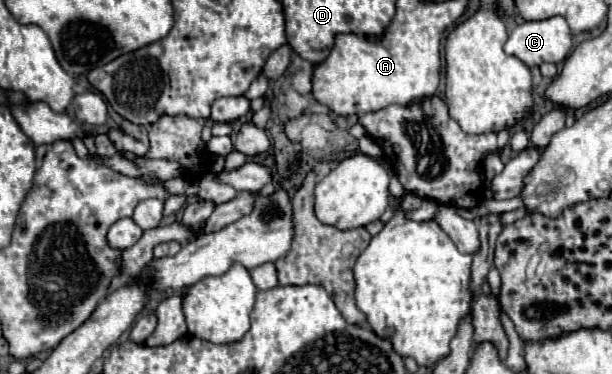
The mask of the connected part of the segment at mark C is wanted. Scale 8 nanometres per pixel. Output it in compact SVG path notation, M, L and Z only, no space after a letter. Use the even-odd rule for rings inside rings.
M547 18L523 22L513 28L505 42L505 52L519 58L525 66L535 68L545 62L563 62L571 50L571 32L565 18Z

